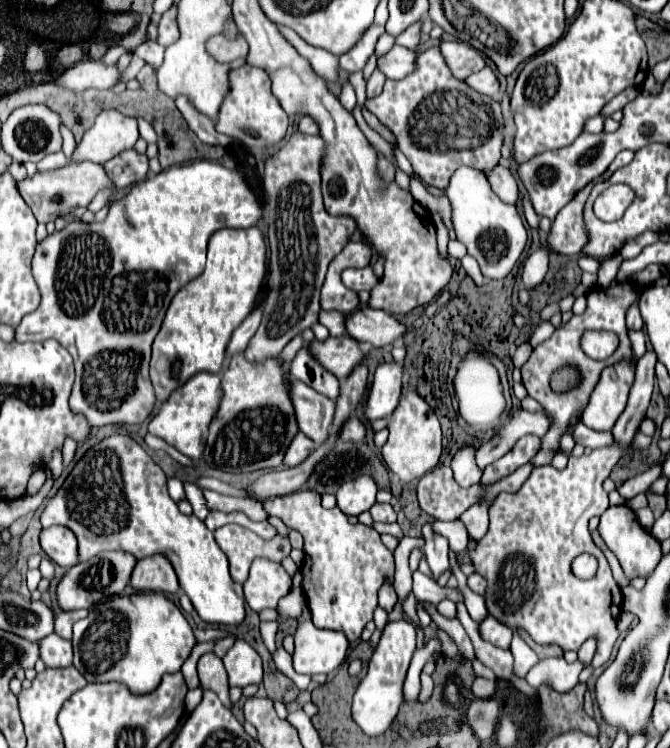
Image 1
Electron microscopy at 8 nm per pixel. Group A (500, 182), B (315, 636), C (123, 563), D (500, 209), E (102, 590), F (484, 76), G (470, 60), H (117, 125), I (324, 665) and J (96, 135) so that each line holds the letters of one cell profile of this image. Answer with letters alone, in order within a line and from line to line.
A
B I
C E
D
F
G
H J

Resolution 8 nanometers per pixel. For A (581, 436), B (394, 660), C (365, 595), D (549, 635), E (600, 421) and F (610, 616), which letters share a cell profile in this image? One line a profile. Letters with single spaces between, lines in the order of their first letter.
A
B
C
D F
E

